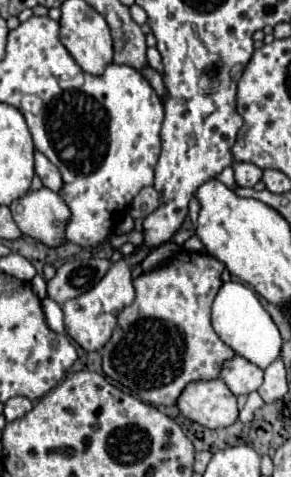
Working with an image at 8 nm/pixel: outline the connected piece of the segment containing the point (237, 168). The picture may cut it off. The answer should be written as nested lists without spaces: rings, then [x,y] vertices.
[[[236,162],[236,164],[232,164],[232,168],[234,168],[234,174],[236,174],[236,184],[238,186],[254,188],[254,184],[262,180],[262,170],[256,164]]]

